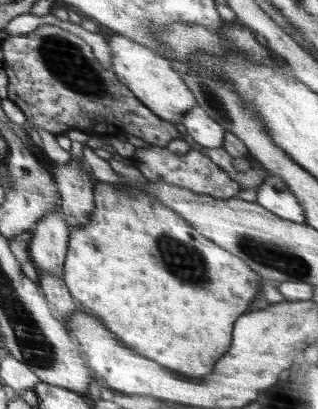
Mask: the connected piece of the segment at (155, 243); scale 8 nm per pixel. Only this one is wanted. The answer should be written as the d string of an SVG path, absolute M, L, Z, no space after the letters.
M100 182L96 185L96 205L97 208L94 210L92 221L88 222L86 226L73 228L69 242L70 252L66 262L64 278L67 281L67 287L79 304L79 310L97 315L111 329L111 333L119 338L119 341L123 340L123 345L127 345L127 348L131 348L133 352L139 352L139 354L163 364L165 368L177 370L187 378L203 378L203 376L211 374L215 362L231 346L235 320L249 310L249 305L253 303L253 299L257 295L259 274L251 270L246 261L241 260L234 253L227 252L227 249L215 244L213 240L199 234L180 214L173 212L165 204L161 204L161 202L152 198L150 194L135 191L135 189L119 190L115 183Z

